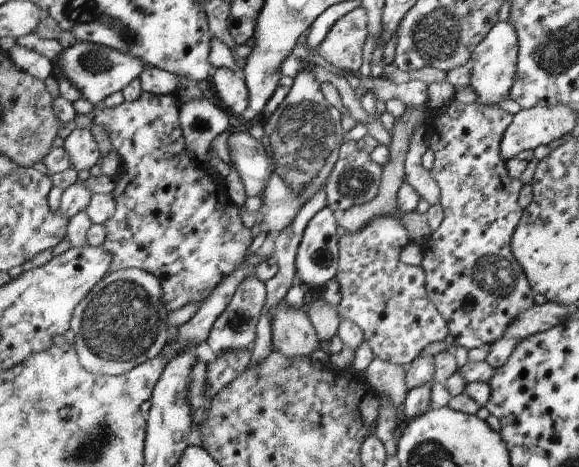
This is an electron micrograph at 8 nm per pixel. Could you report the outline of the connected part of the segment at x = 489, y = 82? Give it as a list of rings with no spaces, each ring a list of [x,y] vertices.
[[[499,22],[472,53],[473,69],[471,87],[477,94],[475,103],[479,105],[498,105],[507,101],[512,93],[517,73],[519,40],[516,27],[511,22]]]

